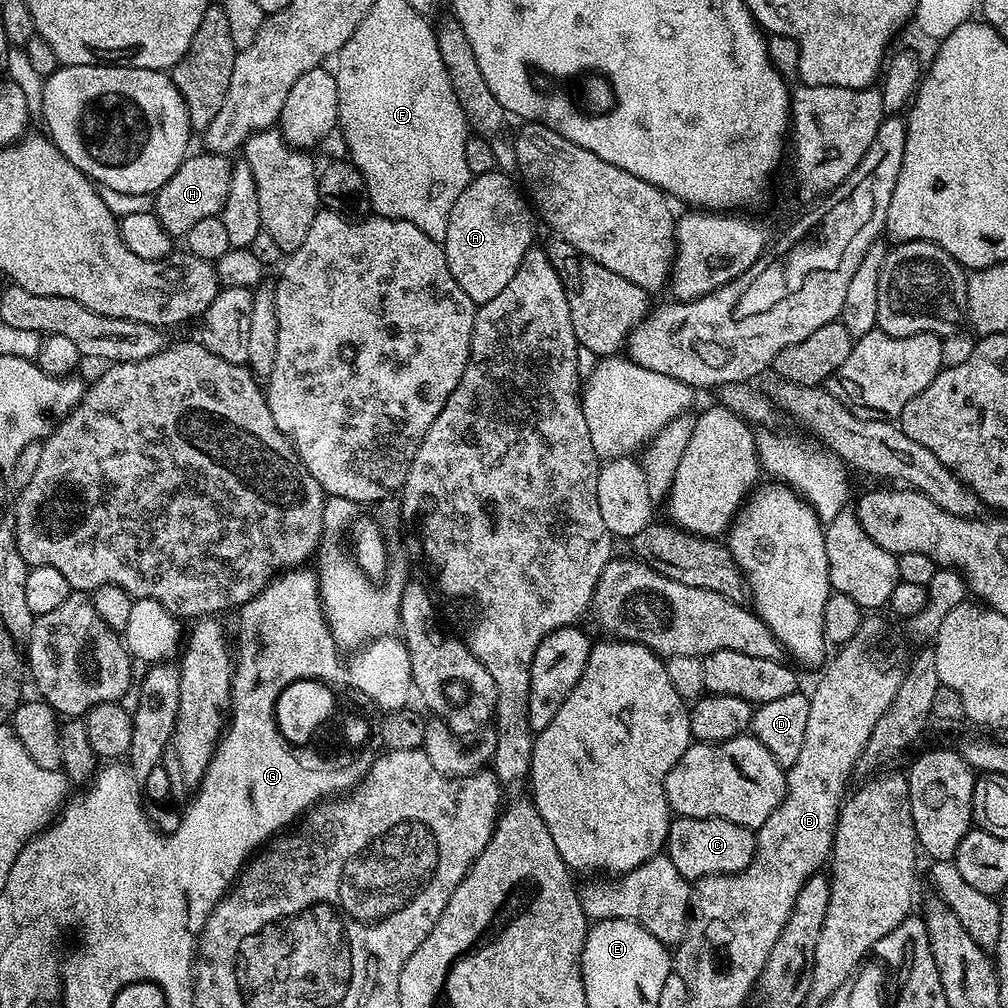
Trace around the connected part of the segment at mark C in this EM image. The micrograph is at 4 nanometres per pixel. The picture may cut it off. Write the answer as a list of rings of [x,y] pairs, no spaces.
[[[682,816],[673,819],[668,831],[666,854],[674,866],[678,866],[678,874],[690,882],[695,882],[707,876],[732,876],[736,872],[742,872],[750,866],[750,862],[756,853],[756,833],[746,826],[738,826],[734,822],[726,822],[722,818],[690,818]]]

